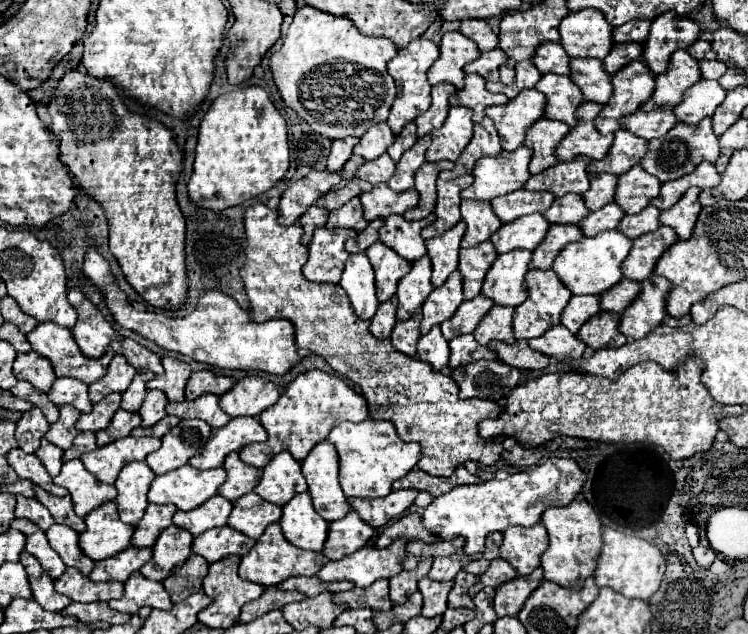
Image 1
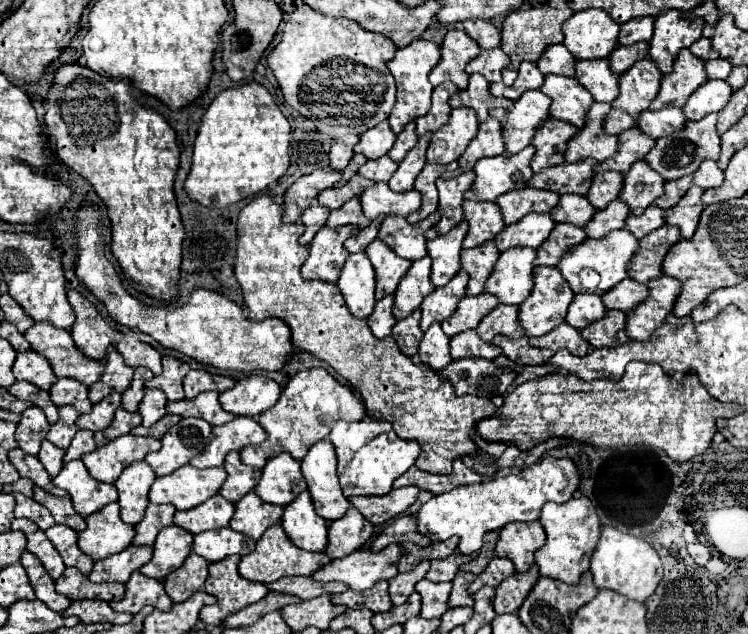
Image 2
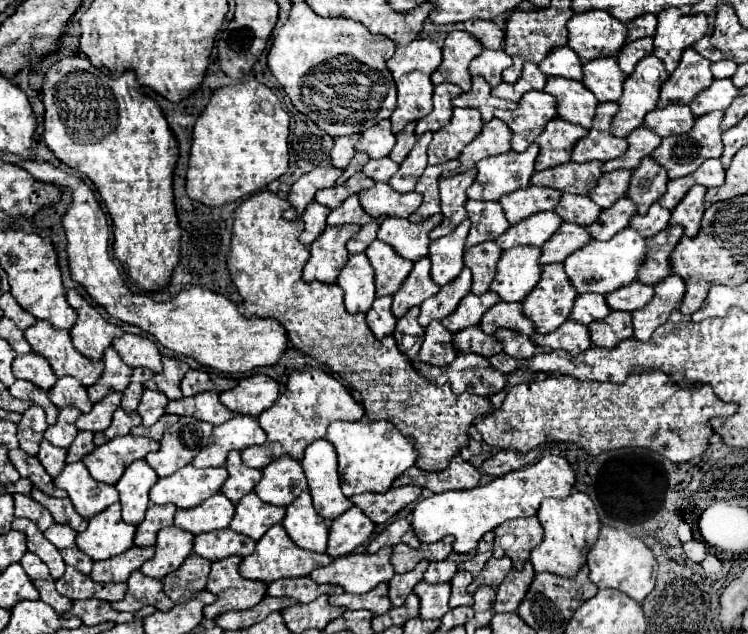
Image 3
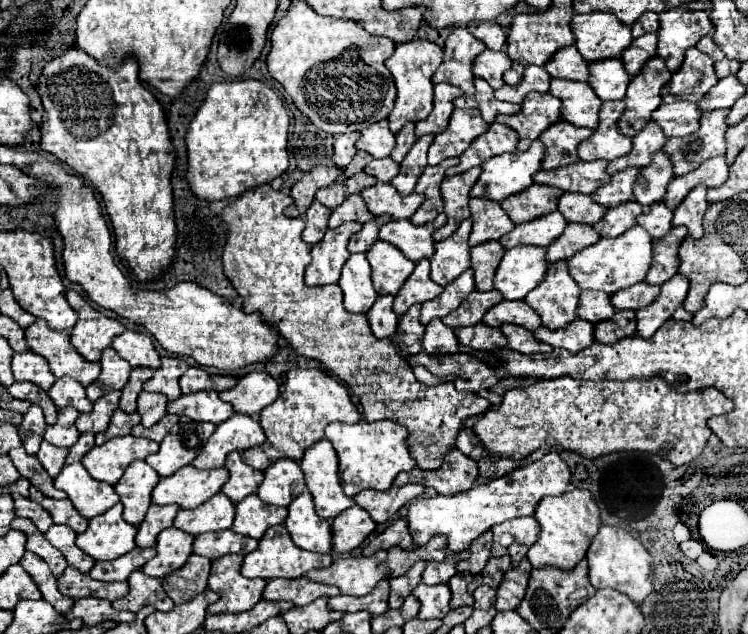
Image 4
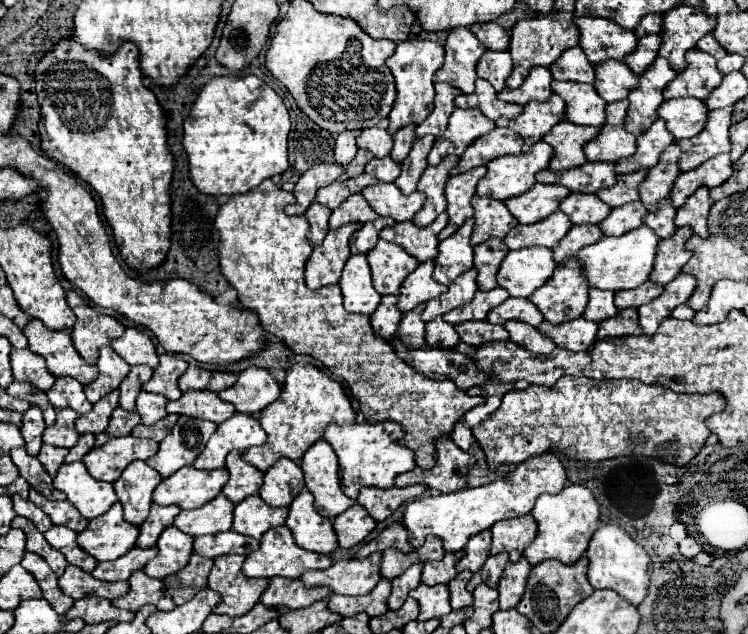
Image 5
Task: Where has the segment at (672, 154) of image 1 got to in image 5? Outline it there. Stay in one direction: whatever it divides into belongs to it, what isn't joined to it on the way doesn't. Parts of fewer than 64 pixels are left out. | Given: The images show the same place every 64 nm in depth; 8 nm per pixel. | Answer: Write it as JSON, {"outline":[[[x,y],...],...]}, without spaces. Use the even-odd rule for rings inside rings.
{"outline":[[[720,108],[708,112],[706,126],[698,136],[686,138],[686,140],[674,140],[682,148],[680,156],[680,172],[688,172],[698,168],[702,162],[708,158],[730,152],[730,138],[728,138],[728,128],[730,128],[730,114],[732,108]]]}

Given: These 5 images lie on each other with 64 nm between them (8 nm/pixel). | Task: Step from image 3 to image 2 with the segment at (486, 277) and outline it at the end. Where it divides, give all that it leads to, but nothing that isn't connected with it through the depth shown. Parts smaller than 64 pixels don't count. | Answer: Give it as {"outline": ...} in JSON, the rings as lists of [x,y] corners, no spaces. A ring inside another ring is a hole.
{"outline":[[[484,242],[476,248],[470,250],[462,250],[460,262],[462,262],[462,270],[470,276],[468,286],[466,286],[466,296],[478,296],[484,292],[484,284],[498,260],[500,252],[494,246],[494,242]]]}

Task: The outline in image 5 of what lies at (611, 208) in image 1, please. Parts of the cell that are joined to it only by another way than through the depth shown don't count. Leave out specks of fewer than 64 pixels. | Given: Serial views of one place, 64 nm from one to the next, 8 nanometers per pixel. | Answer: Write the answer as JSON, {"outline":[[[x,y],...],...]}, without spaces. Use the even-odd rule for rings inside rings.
{"outline":[[[636,200],[632,204],[612,208],[608,218],[604,222],[600,222],[598,228],[604,232],[604,236],[622,236],[622,234],[642,226],[642,216],[644,214],[646,214],[644,204],[640,200]]]}

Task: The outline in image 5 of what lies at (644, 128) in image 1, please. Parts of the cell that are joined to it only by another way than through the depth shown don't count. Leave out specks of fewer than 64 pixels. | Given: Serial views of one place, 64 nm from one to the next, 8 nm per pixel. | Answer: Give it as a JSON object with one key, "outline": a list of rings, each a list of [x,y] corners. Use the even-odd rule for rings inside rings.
{"outline":[[[676,98],[676,100],[664,102],[658,108],[658,118],[666,122],[668,132],[676,140],[700,134],[706,124],[706,116],[708,116],[708,110],[704,108],[702,100]]]}

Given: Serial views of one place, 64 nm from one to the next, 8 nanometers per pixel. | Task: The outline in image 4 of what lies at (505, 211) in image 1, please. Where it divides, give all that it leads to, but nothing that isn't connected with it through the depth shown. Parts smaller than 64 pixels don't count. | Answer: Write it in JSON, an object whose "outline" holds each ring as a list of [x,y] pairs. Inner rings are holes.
{"outline":[[[532,184],[530,188],[504,198],[500,202],[500,206],[504,208],[504,212],[510,216],[510,220],[514,224],[522,224],[522,222],[530,222],[538,216],[544,216],[548,212],[554,212],[560,196],[562,196],[560,188]]]}

